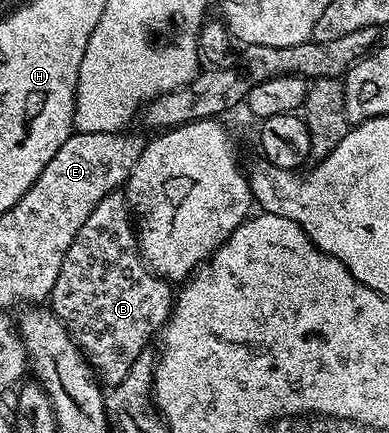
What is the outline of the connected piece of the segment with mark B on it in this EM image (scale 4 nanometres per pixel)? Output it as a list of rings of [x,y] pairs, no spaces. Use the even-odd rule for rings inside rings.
[[[116,190],[93,206],[93,214],[89,214],[89,218],[85,218],[85,226],[77,230],[73,246],[65,250],[65,262],[61,262],[61,274],[57,274],[57,282],[53,282],[49,307],[67,325],[68,333],[89,357],[98,375],[104,381],[107,379],[108,385],[114,386],[123,381],[125,374],[129,374],[133,362],[148,351],[147,343],[162,333],[173,307],[171,288],[172,285],[152,272],[143,259],[137,228],[133,223],[133,209],[127,204],[126,195]]]

